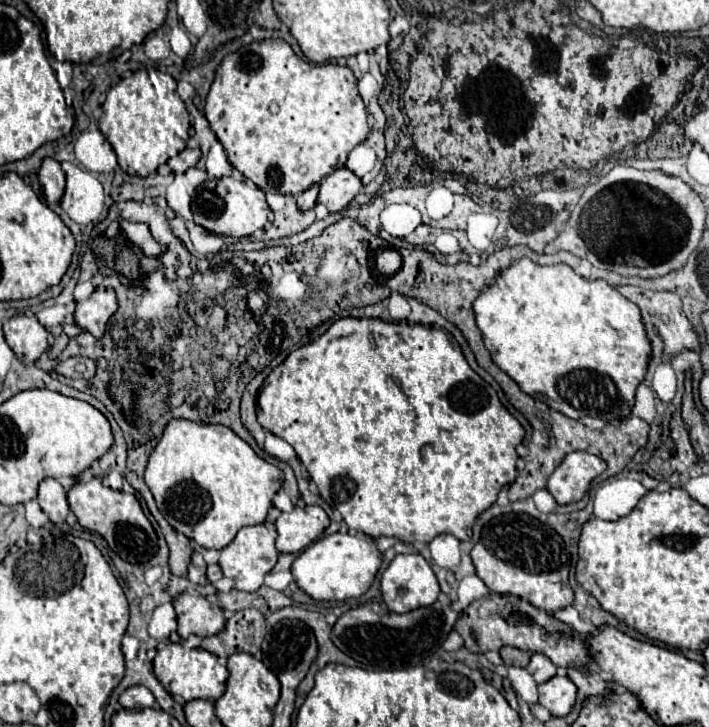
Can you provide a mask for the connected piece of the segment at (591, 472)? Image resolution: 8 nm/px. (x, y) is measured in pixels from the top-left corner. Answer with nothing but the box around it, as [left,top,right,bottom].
[547,451,607,505]

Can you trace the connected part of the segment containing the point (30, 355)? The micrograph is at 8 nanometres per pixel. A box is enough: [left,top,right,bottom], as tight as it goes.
[3,315,49,365]

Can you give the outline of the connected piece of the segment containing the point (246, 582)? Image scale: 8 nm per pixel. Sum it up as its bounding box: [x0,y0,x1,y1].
[219,523,279,591]

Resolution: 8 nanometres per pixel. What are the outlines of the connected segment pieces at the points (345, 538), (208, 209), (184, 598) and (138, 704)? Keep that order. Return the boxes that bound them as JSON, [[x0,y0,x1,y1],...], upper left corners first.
[[291,533,383,601],[191,177,271,237],[173,591,225,639],[119,685,155,709]]

